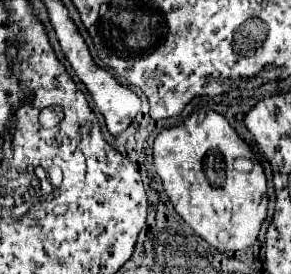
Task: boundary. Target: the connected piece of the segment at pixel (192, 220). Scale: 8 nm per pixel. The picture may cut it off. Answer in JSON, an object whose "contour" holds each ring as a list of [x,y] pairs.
{"contour":[[[209,111],[199,125],[188,123],[193,129],[186,126],[183,123],[165,129],[155,139],[153,161],[165,193],[183,221],[215,249],[240,251],[251,247],[267,219],[267,207],[261,207],[267,195],[261,163],[219,113]]]}

